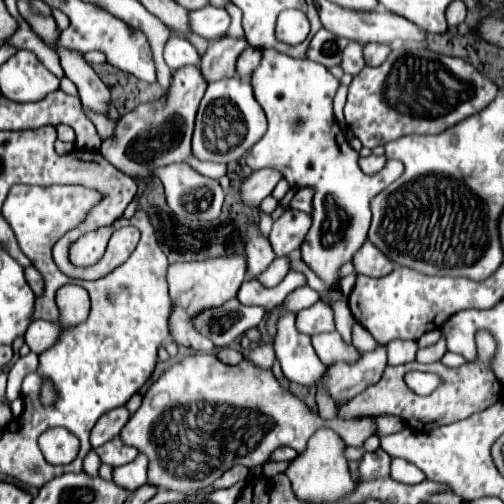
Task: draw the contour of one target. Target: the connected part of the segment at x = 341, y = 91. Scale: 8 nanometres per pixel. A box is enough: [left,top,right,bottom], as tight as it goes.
[333,85,348,128]

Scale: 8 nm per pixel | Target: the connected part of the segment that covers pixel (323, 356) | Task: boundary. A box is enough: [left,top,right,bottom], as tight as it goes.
[312,331,360,367]

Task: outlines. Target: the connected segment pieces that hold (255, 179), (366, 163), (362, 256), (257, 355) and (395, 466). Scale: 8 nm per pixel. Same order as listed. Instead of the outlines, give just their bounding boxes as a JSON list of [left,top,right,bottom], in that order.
[[240,169,282,207],[360,155,386,175],[352,241,394,277],[248,343,276,369],[392,457,426,485]]

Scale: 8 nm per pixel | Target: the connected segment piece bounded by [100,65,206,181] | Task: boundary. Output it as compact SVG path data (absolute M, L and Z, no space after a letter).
M182 67L174 73L172 85L168 93L156 101L142 103L134 111L122 115L116 121L114 135L102 141L100 153L122 173L128 177L134 177L136 181L144 181L154 175L154 169L160 169L164 165L182 163L186 161L194 131L194 117L198 111L198 103L206 91L206 81L200 75L198 67Z

